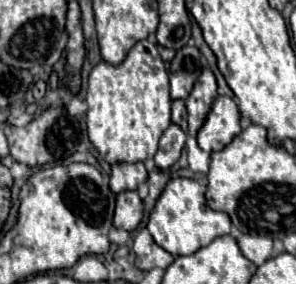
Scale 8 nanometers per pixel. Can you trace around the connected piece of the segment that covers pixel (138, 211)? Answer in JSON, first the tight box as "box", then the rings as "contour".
{"box":[114,191,144,231],"contour":[[[126,191],[118,195],[114,211],[114,227],[134,231],[144,217],[144,207],[136,191]]]}

